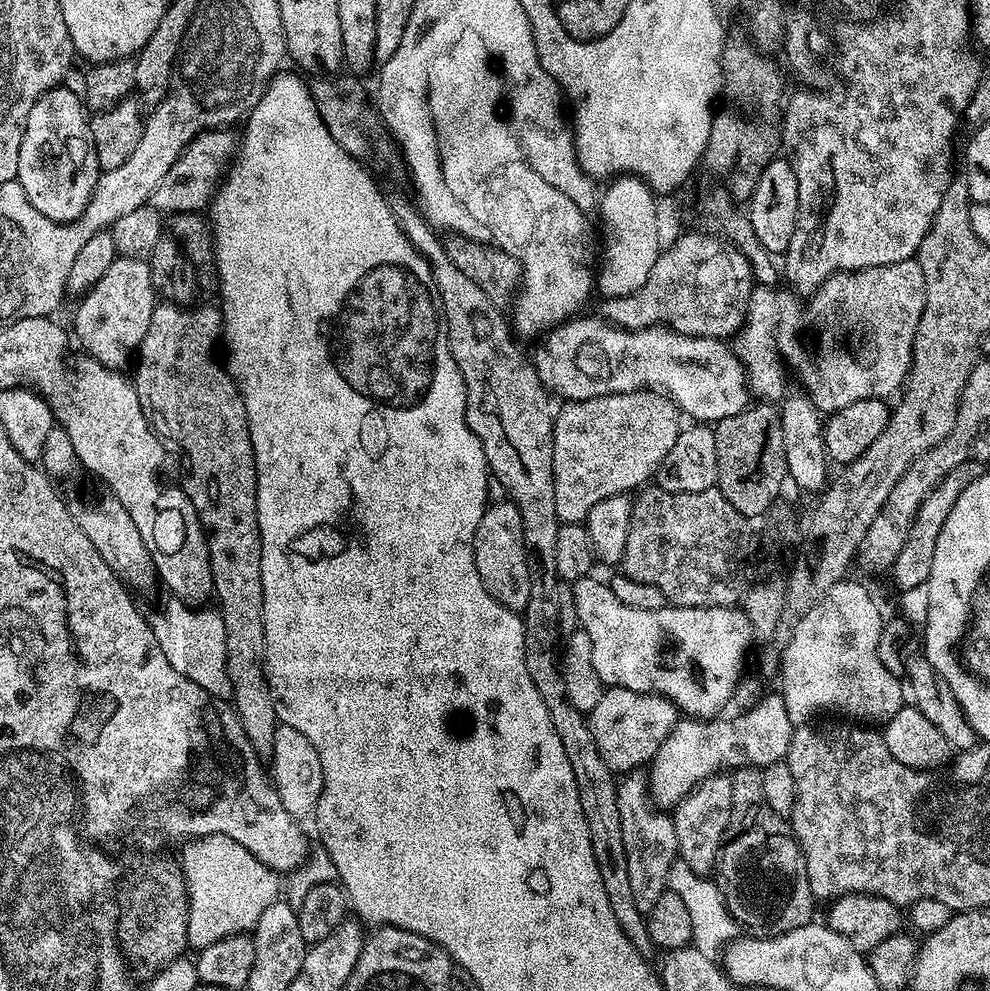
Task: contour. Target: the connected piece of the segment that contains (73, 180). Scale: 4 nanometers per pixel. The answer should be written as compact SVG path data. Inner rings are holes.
M64 87L51 88L34 102L26 118L16 175L34 210L59 224L76 220L86 210L102 171L90 134L89 117L84 116L85 105L77 93L75 96Z

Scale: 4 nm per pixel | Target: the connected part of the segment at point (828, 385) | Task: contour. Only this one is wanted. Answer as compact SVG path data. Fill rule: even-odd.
M910 259L910 260L903 260L900 263L892 263L892 264L887 264L885 267L866 267L866 268L859 268L859 269L849 269L849 270L841 270L839 272L836 272L835 274L828 276L827 279L823 281L823 283L816 289L814 290L813 294L809 297L809 304L808 306L803 306L803 304L798 300L800 299L799 297L793 296L793 293L791 291L786 292L782 288L772 288L776 286L769 286L766 284L760 284L757 285L754 289L751 295L749 296L748 299L748 312L745 316L745 321L743 327L740 329L736 342L738 342L738 346L736 345L736 352L737 355L740 357L744 367L745 371L748 377L748 382L749 385L752 386L753 388L758 391L762 392L766 389L774 390L778 387L781 386L782 384L782 360L783 362L796 374L799 382L802 384L803 388L801 388L804 392L805 395L808 397L808 399L811 401L813 405L822 414L831 414L836 412L839 409L845 409L846 406L850 406L851 403L853 402L858 402L858 401L864 401L864 400L872 400L872 399L887 399L888 395L892 394L895 395L902 387L904 381L907 379L909 372L911 372L911 367L912 367L912 358L913 358L913 342L914 338L916 337L917 334L917 326L918 322L921 321L921 316L922 316L922 310L925 309L925 300L926 300L926 294L925 294L925 274L924 271L922 270L919 261L916 259Z

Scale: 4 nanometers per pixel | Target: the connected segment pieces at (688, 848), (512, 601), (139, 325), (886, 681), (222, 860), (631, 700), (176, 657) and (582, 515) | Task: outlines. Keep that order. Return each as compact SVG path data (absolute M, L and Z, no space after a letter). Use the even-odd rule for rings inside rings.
M726 776L704 780L673 809L672 820L679 846L677 855L686 862L690 870L700 875L709 875L710 870L715 869L729 831L731 810L732 788L730 778Z
M505 498L489 503L482 514L482 522L478 522L472 545L474 562L488 593L510 611L523 613L526 602L530 602L530 570L526 566L522 518L511 500Z
M120 256L112 263L110 270L106 270L106 274L102 274L98 282L94 282L92 291L85 292L79 297L77 304L80 305L76 308L76 336L80 339L79 347L98 362L102 362L102 366L124 370L128 359L130 359L130 364L134 353L139 349L142 338L146 338L146 330L150 326L150 314L154 314L157 303L158 297L151 284L150 266L147 259Z
M845 578L839 584L833 586L831 590L824 593L824 597L818 602L818 606L814 606L814 610L810 610L810 614L806 614L806 618L802 618L798 622L798 626L793 630L790 638L790 646L786 646L783 657L780 662L780 671L778 673L778 681L780 680L779 691L782 693L786 702L786 714L790 718L790 722L794 726L807 724L813 718L815 712L824 712L827 708L833 708L836 712L845 712L845 717L855 718L860 722L871 722L876 726L887 724L890 718L894 718L894 714L898 714L900 708L906 704L906 688L903 683L895 676L890 674L890 670L886 670L886 666L882 666L882 658L878 658L878 638L880 637L880 629L882 627L882 615L880 616L880 608L876 605L876 600L863 588L860 584L855 584L852 578Z
M229 836L192 838L187 855L188 948L199 950L227 936L251 933L258 918L282 892L281 877L271 863L254 858Z
M605 687L598 706L587 713L590 734L598 754L617 774L632 774L643 769L658 754L658 746L666 742L670 730L678 719L678 709L665 696L654 692L639 692L629 688ZM644 764L644 765L643 765Z
M172 602L168 608L168 613L164 616L164 621L158 624L158 635L160 645L174 670L186 672L188 677L198 686L202 686L211 696L228 698L232 695L232 683L226 670L226 626L222 622L219 611L208 606L189 606L179 602Z
M660 390L611 393L589 400L568 400L564 405L561 412L559 409L555 413L556 425L552 435L554 506L561 524L584 524L590 510L594 510L602 498L614 498L643 489L655 477L662 458L670 454L670 446L674 446L682 431L680 409L671 396Z

